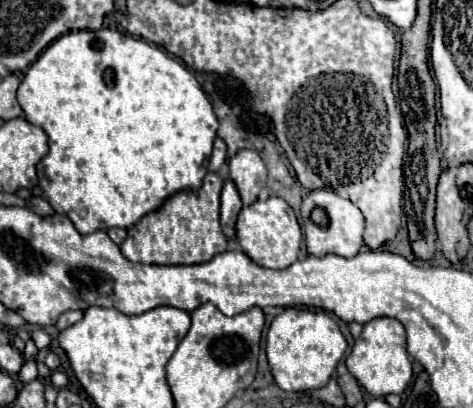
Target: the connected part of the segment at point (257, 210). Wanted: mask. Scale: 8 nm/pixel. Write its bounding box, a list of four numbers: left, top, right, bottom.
[237,195,301,269]

